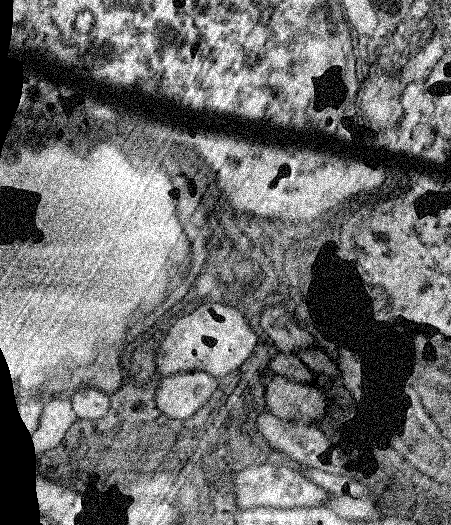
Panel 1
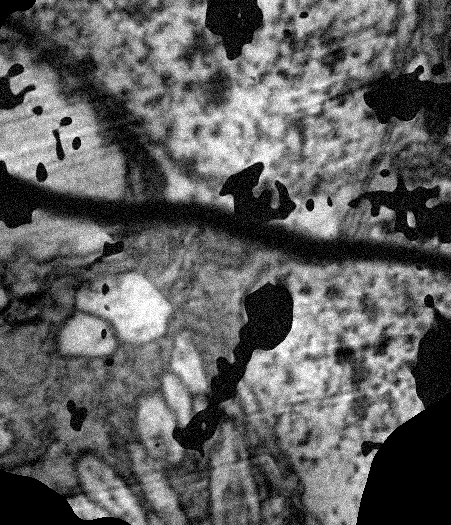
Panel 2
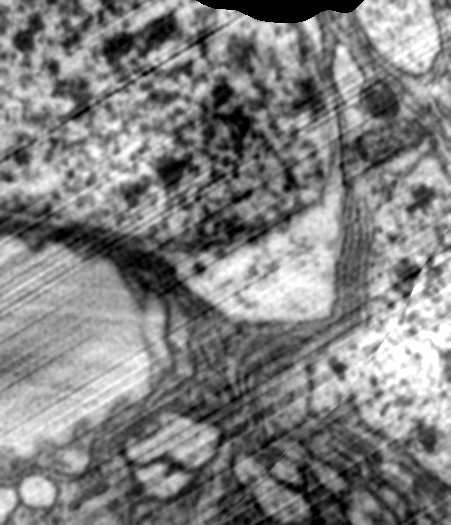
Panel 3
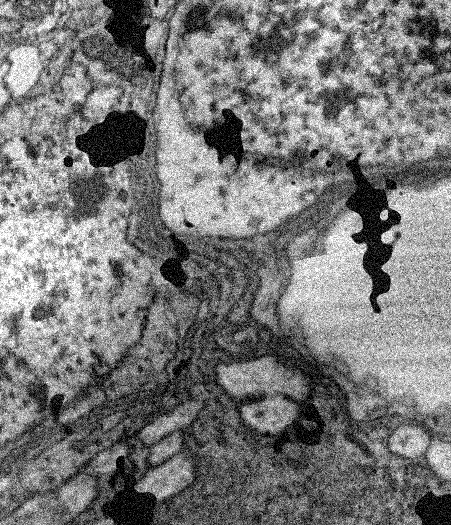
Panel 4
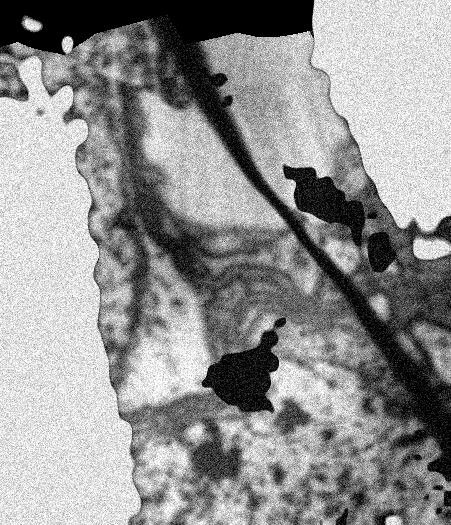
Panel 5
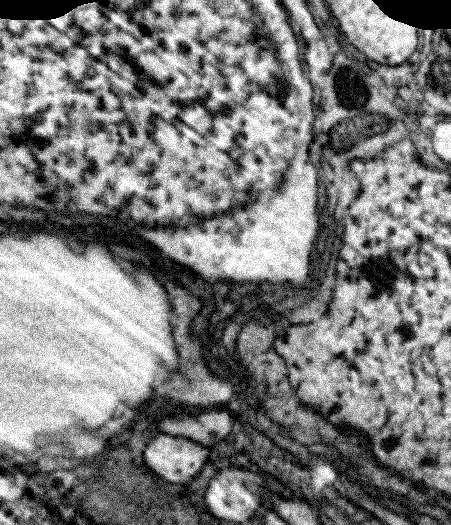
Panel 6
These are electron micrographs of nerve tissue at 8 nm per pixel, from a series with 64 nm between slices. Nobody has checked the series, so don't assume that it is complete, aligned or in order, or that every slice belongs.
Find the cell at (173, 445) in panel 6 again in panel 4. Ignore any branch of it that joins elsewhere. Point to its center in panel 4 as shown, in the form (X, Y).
(270, 417)

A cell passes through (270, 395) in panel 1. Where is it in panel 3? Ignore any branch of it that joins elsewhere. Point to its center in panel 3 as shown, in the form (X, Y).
(288, 507)

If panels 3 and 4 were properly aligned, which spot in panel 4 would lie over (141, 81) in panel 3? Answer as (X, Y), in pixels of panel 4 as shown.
(366, 16)

